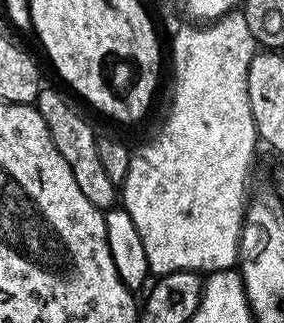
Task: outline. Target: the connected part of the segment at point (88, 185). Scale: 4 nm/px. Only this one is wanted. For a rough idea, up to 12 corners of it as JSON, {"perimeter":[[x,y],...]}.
{"perimeter":[[55,88],[37,107],[77,186],[100,210],[117,185],[97,154],[97,132]]}

